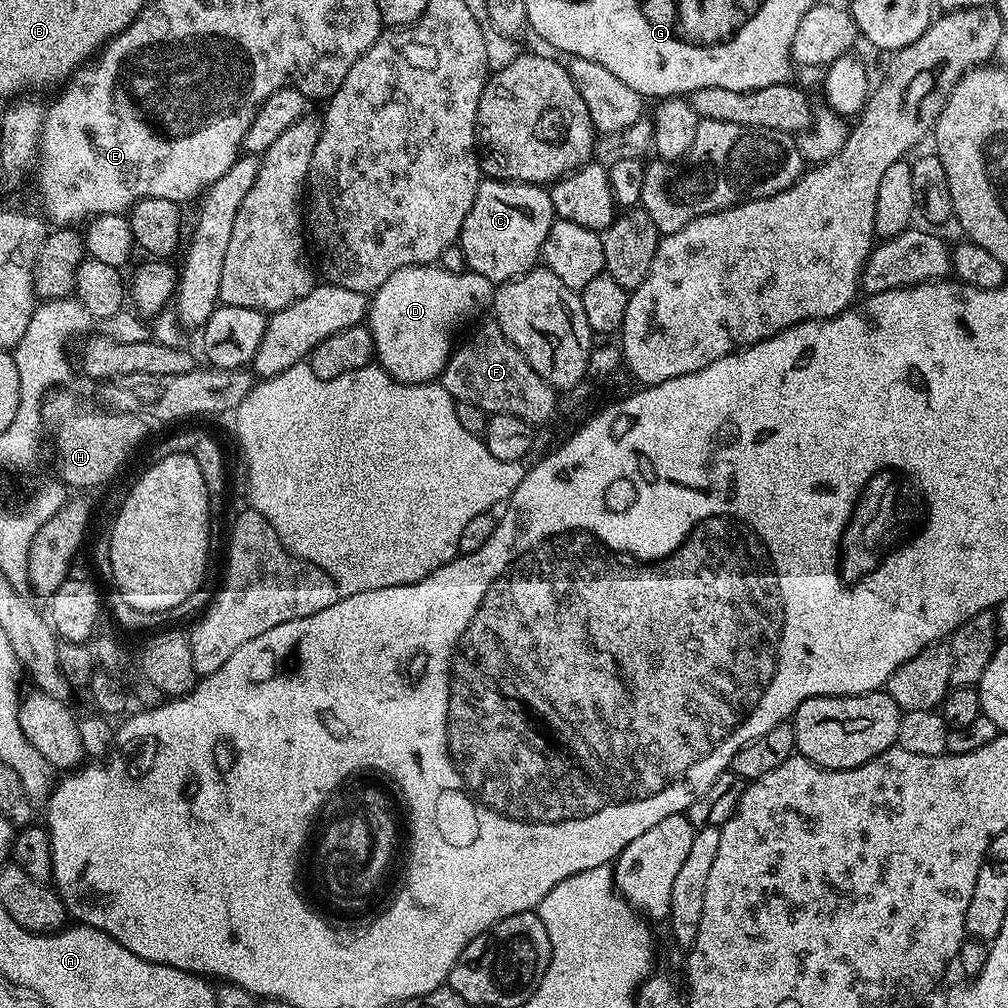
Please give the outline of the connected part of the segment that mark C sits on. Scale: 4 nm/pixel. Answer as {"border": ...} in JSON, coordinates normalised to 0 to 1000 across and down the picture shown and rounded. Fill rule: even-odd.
{"border":[[[477,178],[454,239],[465,267],[489,280],[511,278],[520,273],[533,265],[549,217],[548,196],[543,186],[510,179]]]}

